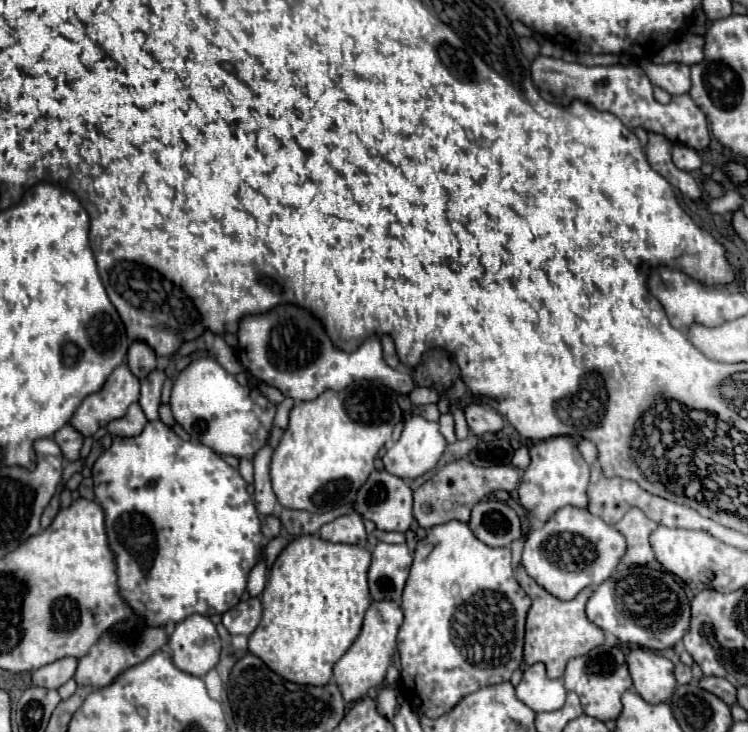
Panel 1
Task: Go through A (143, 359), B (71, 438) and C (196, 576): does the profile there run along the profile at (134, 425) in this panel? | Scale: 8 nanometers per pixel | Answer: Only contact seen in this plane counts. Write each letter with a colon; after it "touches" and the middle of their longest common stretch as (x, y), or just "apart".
A: apart
B: apart
C: touches (132, 435)

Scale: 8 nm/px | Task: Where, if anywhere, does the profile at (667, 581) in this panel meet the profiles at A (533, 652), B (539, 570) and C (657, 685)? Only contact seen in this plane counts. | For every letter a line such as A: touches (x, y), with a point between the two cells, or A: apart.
A: touches (590, 619)
B: touches (608, 578)
C: touches (648, 648)

